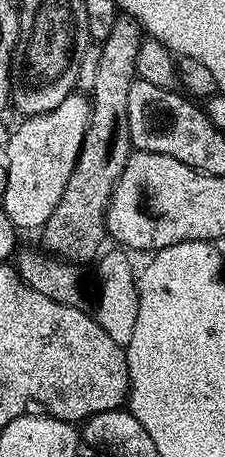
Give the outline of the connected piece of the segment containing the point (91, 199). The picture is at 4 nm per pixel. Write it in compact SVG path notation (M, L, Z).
M120 16L108 38L100 44L102 55L96 88L88 94L90 123L72 168L72 176L68 176L68 184L64 184L64 196L60 196L60 204L56 204L52 216L48 216L46 225L40 230L46 241L45 249L65 261L93 263L103 249L102 241L107 241L108 204L132 153L128 132L128 88L132 88L138 78L136 56L140 56L142 41L144 31L141 25L129 16Z

